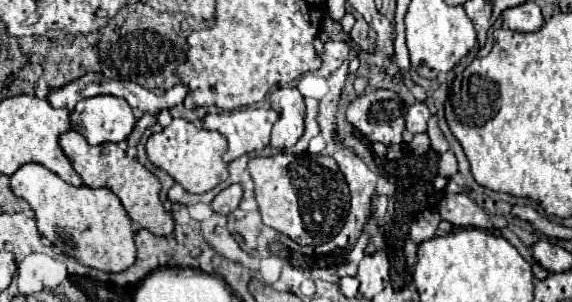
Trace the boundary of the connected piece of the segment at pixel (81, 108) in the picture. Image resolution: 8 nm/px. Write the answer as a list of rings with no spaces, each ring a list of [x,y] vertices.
[[[94,96],[80,100],[70,114],[72,130],[82,134],[88,144],[122,142],[130,136],[136,116],[134,110],[116,96]]]

